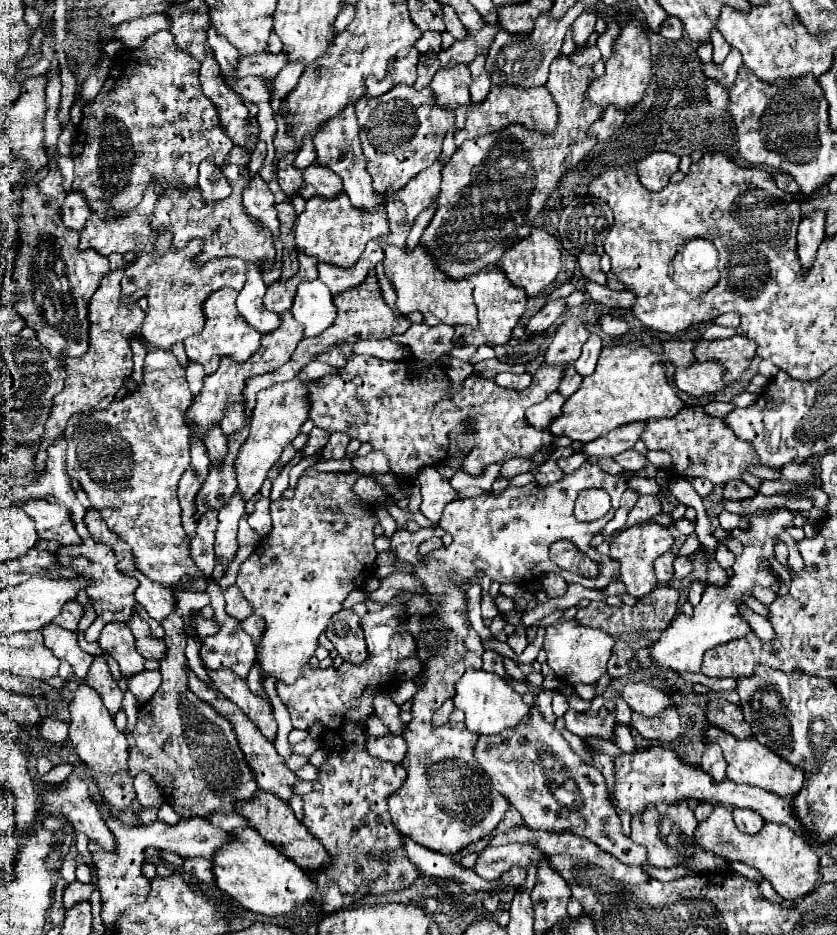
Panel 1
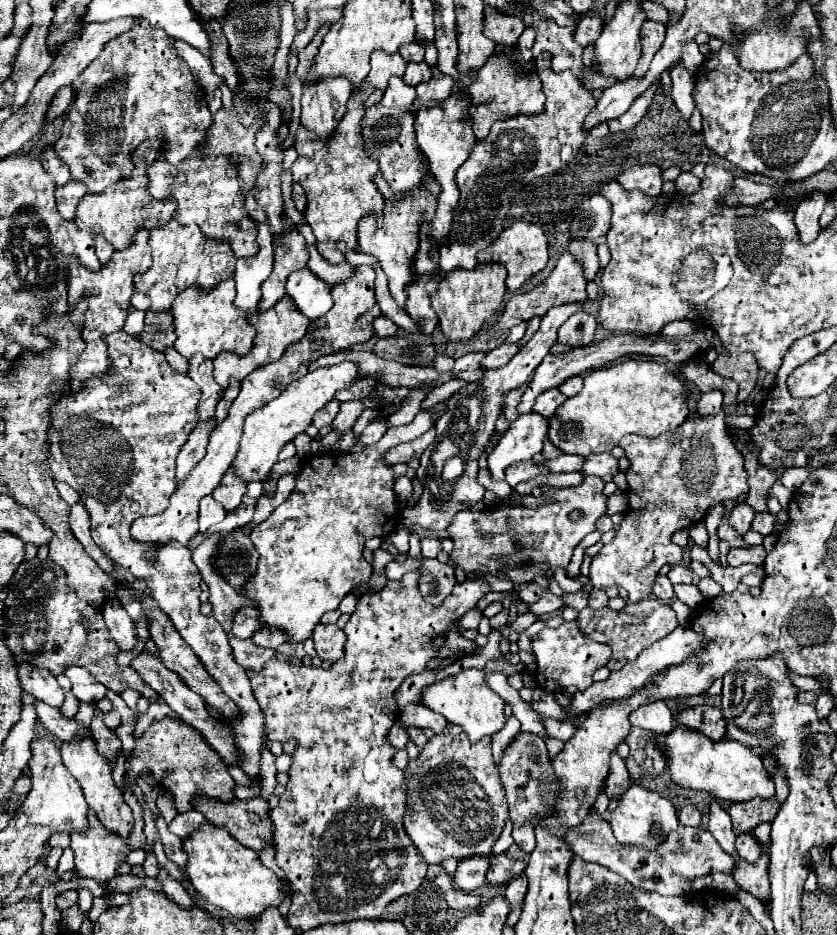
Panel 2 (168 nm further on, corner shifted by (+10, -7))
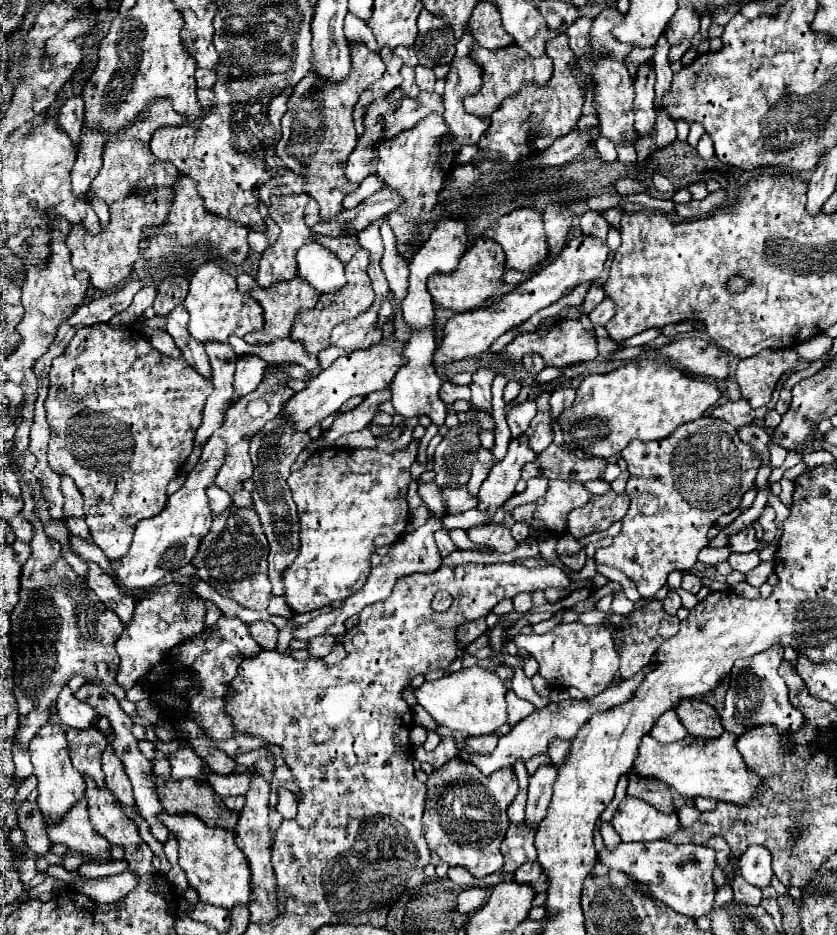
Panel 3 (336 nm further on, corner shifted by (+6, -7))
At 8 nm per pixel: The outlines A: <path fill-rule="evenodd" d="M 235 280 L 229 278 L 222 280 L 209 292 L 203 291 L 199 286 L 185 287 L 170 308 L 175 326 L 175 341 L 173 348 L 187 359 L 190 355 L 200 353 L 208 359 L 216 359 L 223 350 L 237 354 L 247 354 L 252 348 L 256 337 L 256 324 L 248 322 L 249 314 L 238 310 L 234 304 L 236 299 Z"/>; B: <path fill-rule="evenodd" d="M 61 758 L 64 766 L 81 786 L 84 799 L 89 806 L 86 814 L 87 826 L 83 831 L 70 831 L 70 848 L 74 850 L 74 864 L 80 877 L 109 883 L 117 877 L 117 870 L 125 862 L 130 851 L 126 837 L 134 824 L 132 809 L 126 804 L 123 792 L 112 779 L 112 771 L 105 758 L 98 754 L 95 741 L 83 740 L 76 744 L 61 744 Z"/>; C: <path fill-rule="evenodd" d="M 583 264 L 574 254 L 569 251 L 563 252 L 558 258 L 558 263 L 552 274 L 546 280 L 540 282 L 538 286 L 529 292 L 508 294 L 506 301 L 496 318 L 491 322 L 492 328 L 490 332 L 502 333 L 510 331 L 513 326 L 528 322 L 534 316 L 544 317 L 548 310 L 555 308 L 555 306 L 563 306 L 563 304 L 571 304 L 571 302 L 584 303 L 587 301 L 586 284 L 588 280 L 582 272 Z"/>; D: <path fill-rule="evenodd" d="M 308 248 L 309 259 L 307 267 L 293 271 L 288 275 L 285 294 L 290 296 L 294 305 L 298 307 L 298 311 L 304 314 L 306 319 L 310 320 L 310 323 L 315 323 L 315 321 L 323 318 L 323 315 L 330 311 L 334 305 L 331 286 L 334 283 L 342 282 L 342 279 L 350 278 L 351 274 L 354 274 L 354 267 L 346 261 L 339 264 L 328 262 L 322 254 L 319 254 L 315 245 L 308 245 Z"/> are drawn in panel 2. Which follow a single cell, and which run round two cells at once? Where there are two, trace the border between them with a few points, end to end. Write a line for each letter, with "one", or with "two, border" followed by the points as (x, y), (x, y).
A: one
B: two, border (89, 809), (93, 811), (95, 817), (107, 830), (125, 838)
C: one
D: two, border (307, 267), (319, 277), (330, 287)

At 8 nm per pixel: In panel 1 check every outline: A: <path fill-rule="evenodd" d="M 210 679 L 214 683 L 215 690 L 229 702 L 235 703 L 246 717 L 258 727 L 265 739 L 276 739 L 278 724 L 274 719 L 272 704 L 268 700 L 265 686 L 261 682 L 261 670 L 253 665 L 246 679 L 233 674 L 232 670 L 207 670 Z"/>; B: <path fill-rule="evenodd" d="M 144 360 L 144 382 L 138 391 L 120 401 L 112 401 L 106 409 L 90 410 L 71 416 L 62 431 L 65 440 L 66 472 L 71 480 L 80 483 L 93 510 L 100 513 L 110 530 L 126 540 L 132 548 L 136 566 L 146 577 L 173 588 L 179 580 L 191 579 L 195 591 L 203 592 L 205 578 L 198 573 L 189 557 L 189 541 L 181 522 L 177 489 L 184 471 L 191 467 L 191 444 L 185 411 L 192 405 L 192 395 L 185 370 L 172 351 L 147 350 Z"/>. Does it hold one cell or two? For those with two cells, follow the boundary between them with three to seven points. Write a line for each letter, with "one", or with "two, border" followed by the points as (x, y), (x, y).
A: two, border (245, 680), (250, 689), (267, 700)
B: one

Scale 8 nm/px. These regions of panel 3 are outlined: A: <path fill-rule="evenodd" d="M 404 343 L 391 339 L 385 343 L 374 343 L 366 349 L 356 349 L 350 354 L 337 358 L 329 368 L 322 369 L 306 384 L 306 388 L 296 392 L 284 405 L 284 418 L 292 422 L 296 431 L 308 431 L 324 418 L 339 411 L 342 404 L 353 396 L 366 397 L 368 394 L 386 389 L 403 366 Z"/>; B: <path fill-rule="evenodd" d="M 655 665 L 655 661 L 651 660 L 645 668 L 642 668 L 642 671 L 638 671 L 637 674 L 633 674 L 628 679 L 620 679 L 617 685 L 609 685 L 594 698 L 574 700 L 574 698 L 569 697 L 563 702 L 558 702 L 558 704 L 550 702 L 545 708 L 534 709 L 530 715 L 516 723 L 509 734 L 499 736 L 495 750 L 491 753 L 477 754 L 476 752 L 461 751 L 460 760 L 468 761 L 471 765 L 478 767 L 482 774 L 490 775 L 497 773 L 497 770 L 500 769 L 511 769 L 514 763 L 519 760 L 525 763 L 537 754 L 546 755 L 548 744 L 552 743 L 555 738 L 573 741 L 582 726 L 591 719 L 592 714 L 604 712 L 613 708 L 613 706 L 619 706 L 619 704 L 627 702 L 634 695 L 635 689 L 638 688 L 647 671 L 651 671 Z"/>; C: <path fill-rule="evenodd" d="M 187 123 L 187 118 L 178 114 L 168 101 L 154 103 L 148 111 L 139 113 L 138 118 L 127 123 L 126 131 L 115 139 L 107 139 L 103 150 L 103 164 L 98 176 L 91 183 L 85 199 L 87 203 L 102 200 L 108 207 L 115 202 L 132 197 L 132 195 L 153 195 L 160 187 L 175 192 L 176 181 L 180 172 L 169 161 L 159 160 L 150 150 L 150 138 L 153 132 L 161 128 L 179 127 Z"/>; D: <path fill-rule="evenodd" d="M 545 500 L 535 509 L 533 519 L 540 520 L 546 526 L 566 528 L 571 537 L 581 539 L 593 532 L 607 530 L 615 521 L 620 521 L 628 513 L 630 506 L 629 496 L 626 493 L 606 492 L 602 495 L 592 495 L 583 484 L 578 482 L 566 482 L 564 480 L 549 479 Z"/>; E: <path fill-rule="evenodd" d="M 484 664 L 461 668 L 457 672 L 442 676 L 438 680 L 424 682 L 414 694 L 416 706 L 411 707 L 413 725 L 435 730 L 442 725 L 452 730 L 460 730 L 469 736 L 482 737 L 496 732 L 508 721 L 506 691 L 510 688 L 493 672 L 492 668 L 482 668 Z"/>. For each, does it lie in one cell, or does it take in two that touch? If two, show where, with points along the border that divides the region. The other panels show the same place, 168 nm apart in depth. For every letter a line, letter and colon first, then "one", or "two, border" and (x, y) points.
A: one
B: one
C: one
D: two, border (593, 495), (584, 505), (575, 507), (570, 511), (567, 514), (567, 518)
E: two, border (417, 704), (428, 713), (439, 724)

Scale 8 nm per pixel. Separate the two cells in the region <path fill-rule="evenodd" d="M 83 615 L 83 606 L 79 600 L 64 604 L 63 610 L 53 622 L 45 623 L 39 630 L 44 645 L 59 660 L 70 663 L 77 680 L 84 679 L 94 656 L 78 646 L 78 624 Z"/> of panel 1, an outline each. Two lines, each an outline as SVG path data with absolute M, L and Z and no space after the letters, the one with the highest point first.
M77 599L65 603L63 610L53 619L53 623L57 623L61 627L65 627L65 629L69 629L70 631L77 631L79 621L81 617L83 617L82 615L83 606Z
M45 623L39 630L44 645L59 660L65 660L70 663L77 680L84 679L89 671L94 656L78 646L78 631L70 631L61 627L57 623Z

